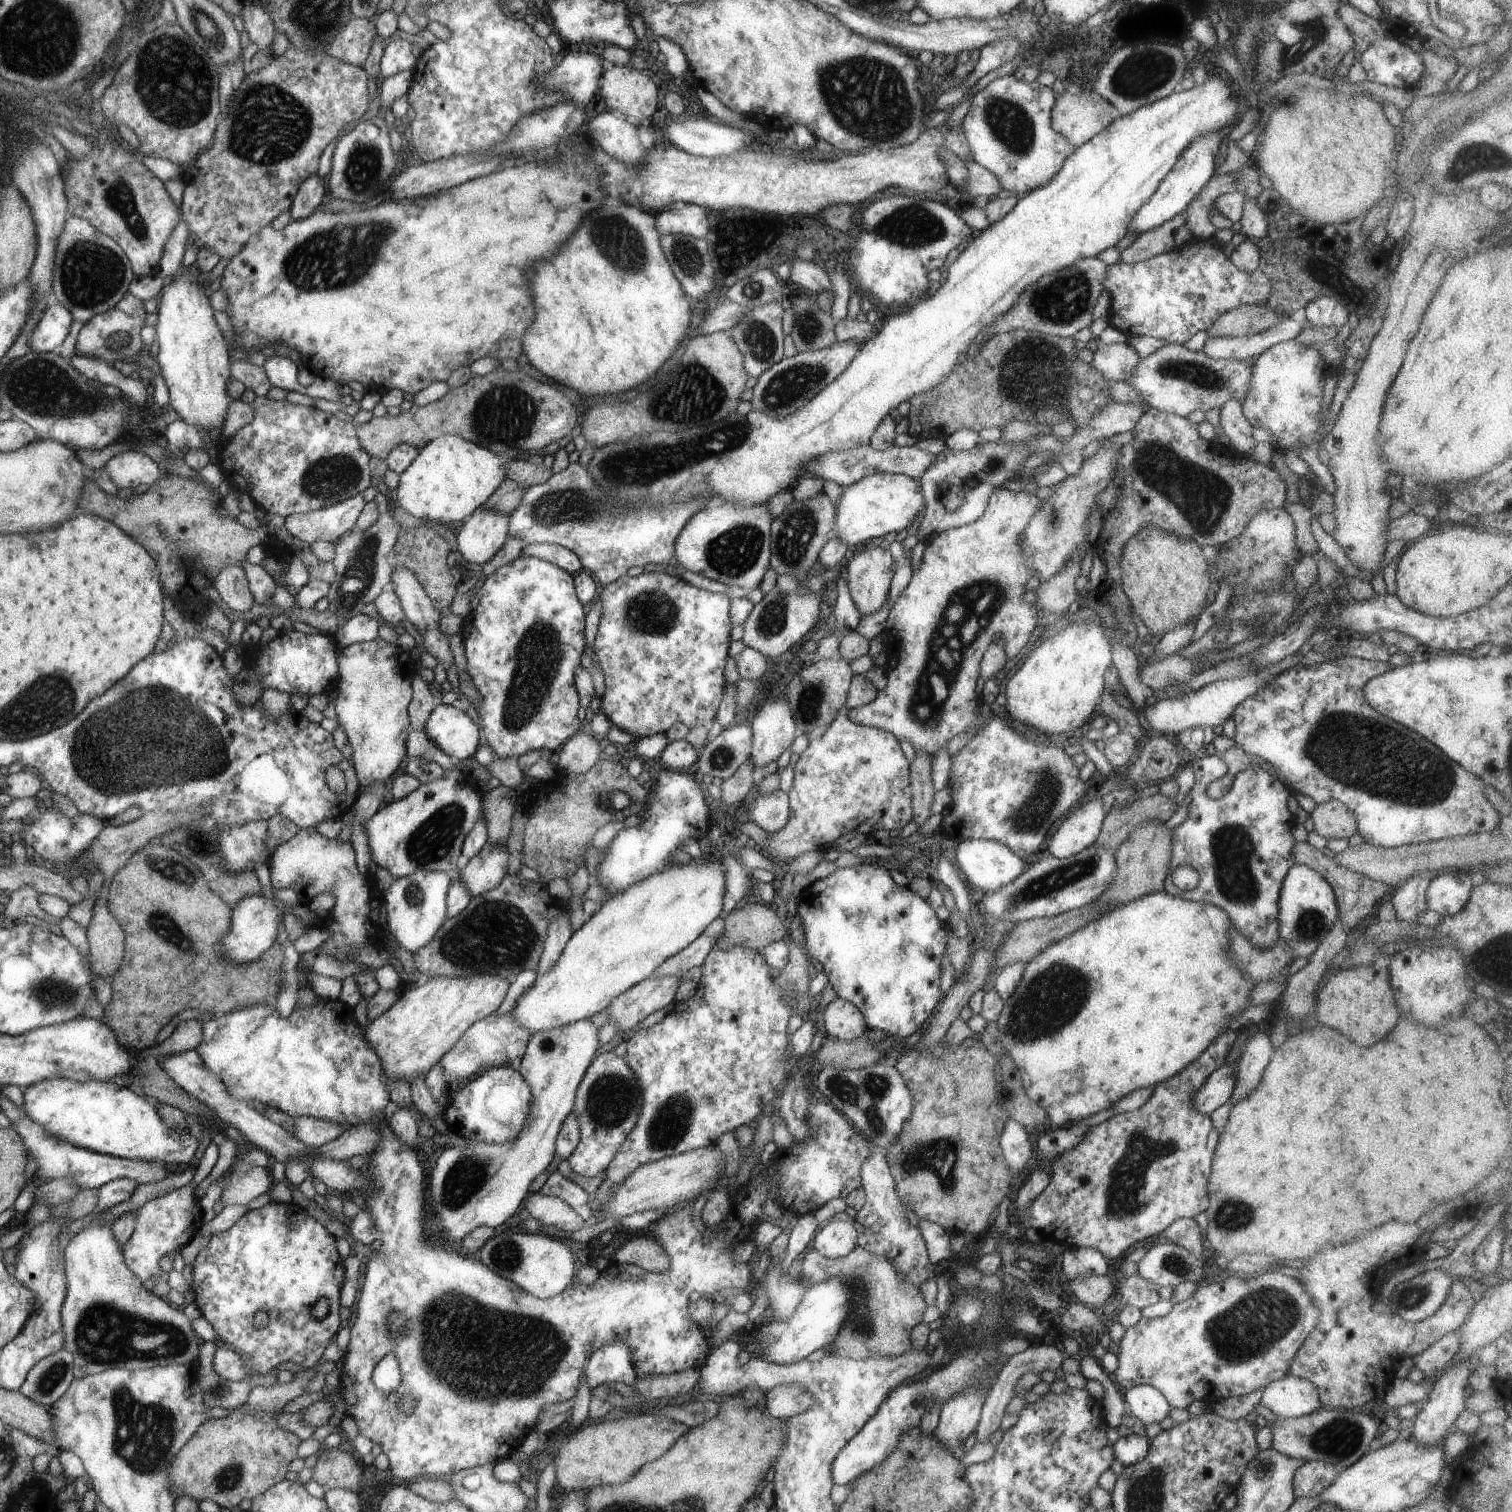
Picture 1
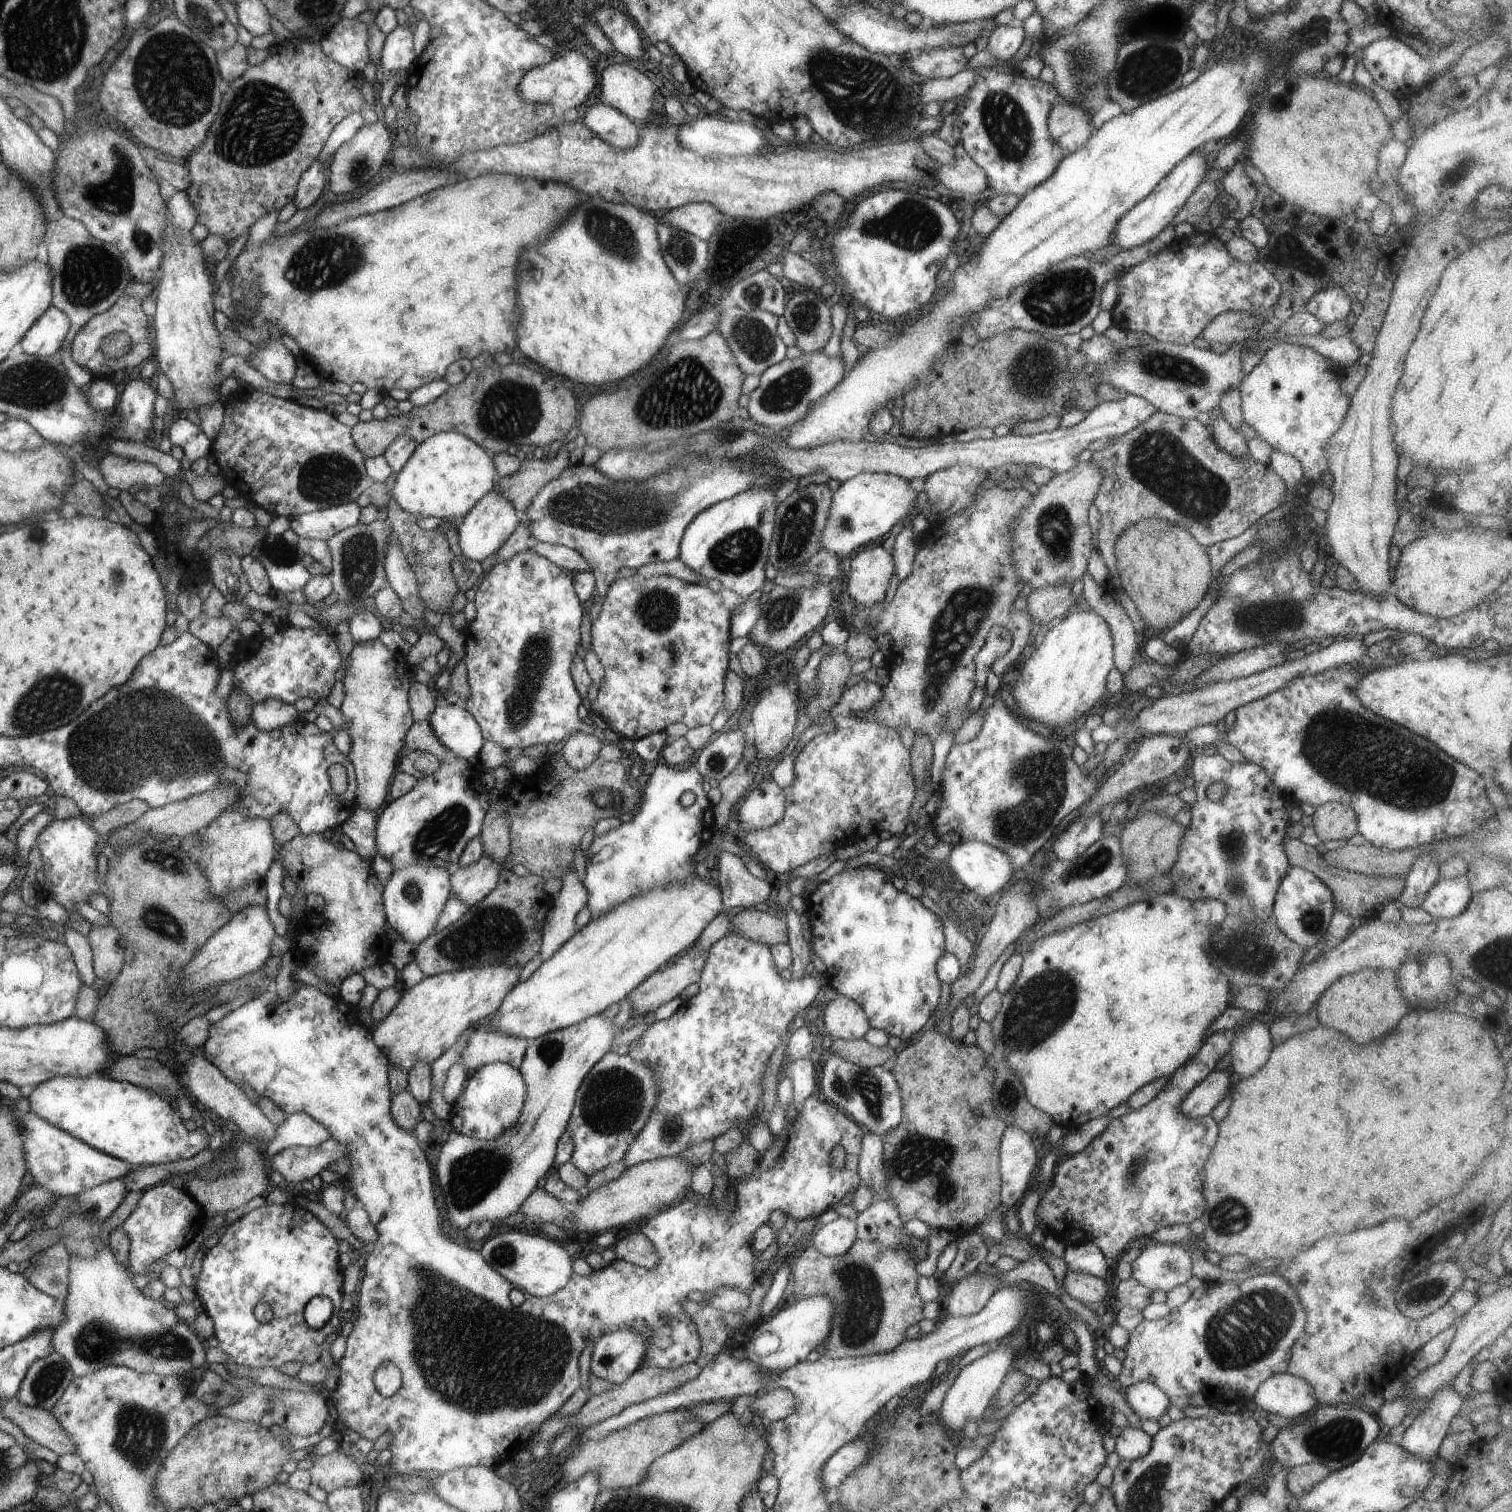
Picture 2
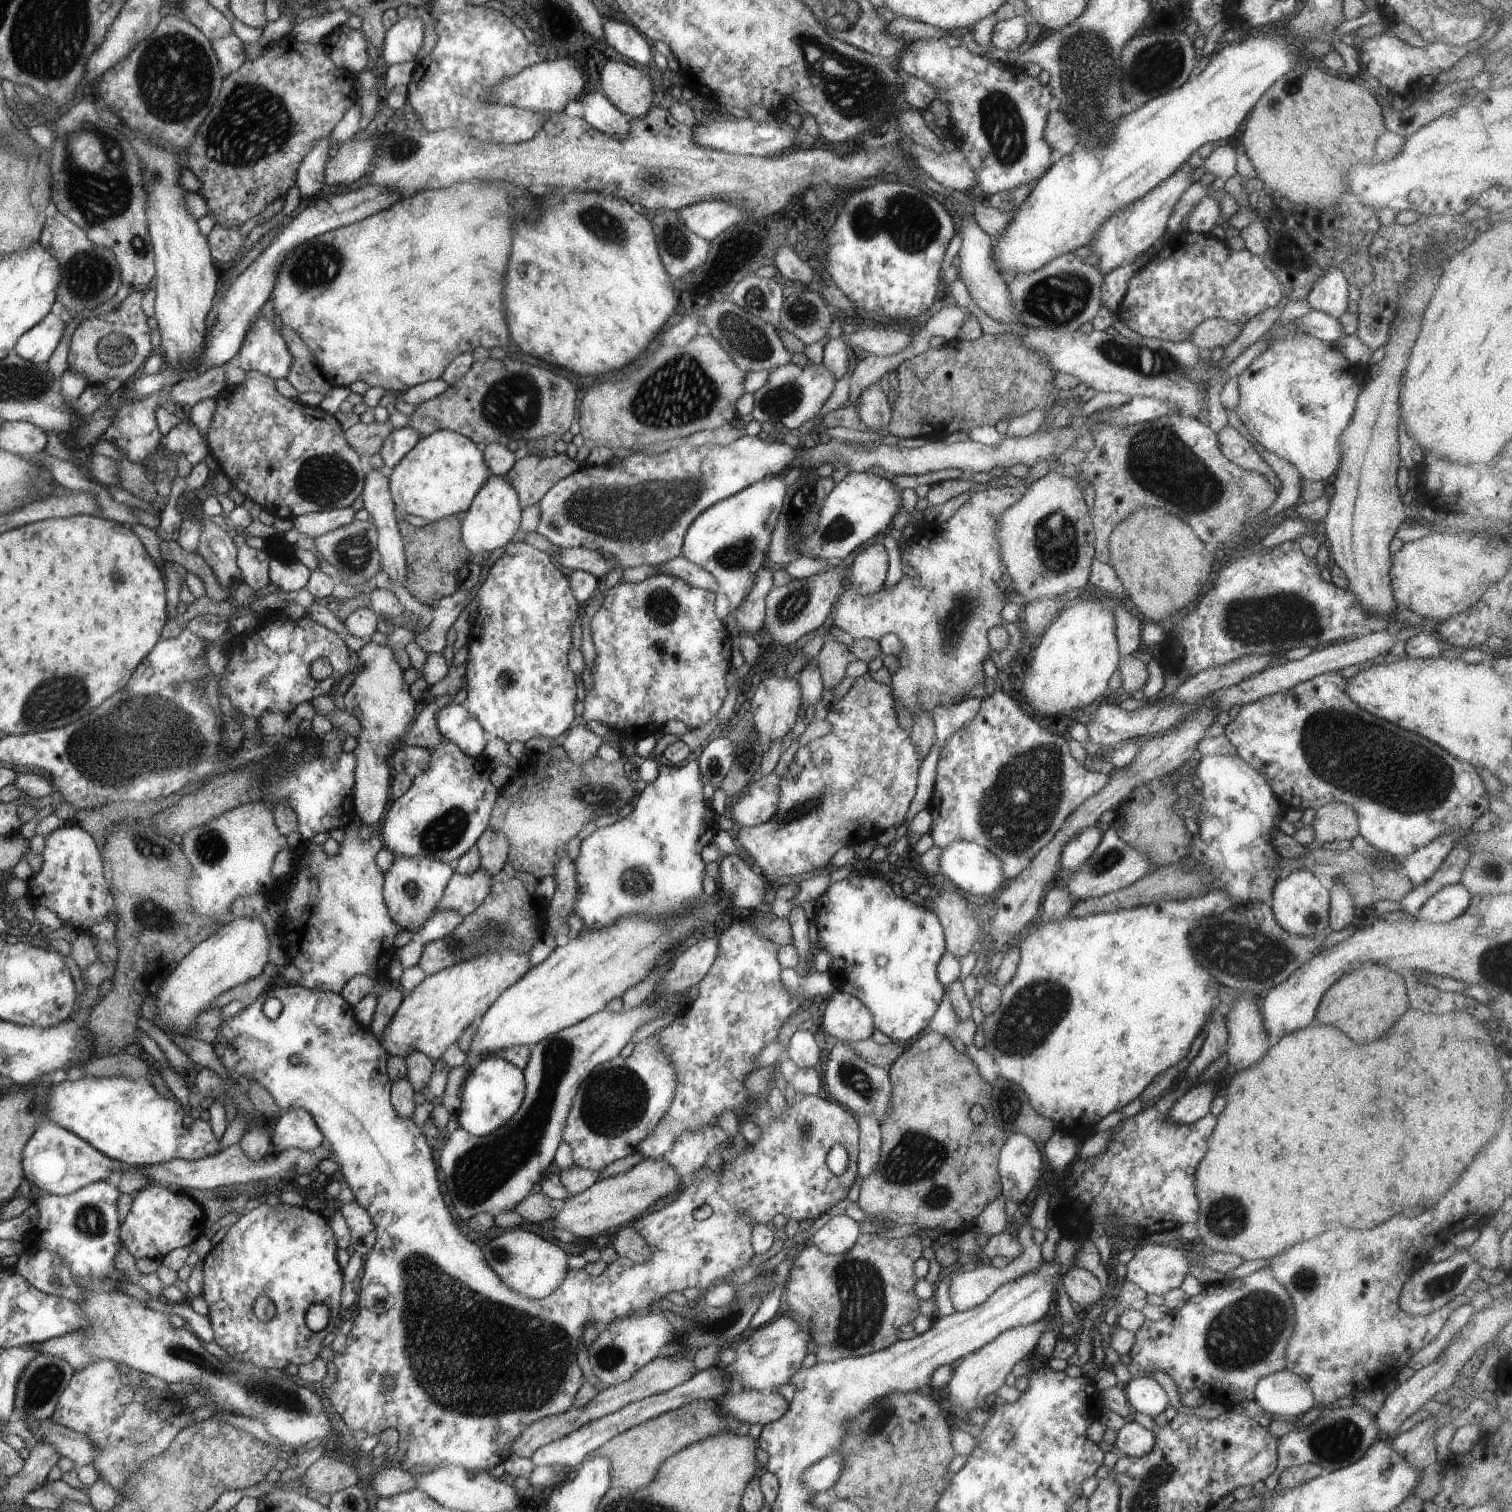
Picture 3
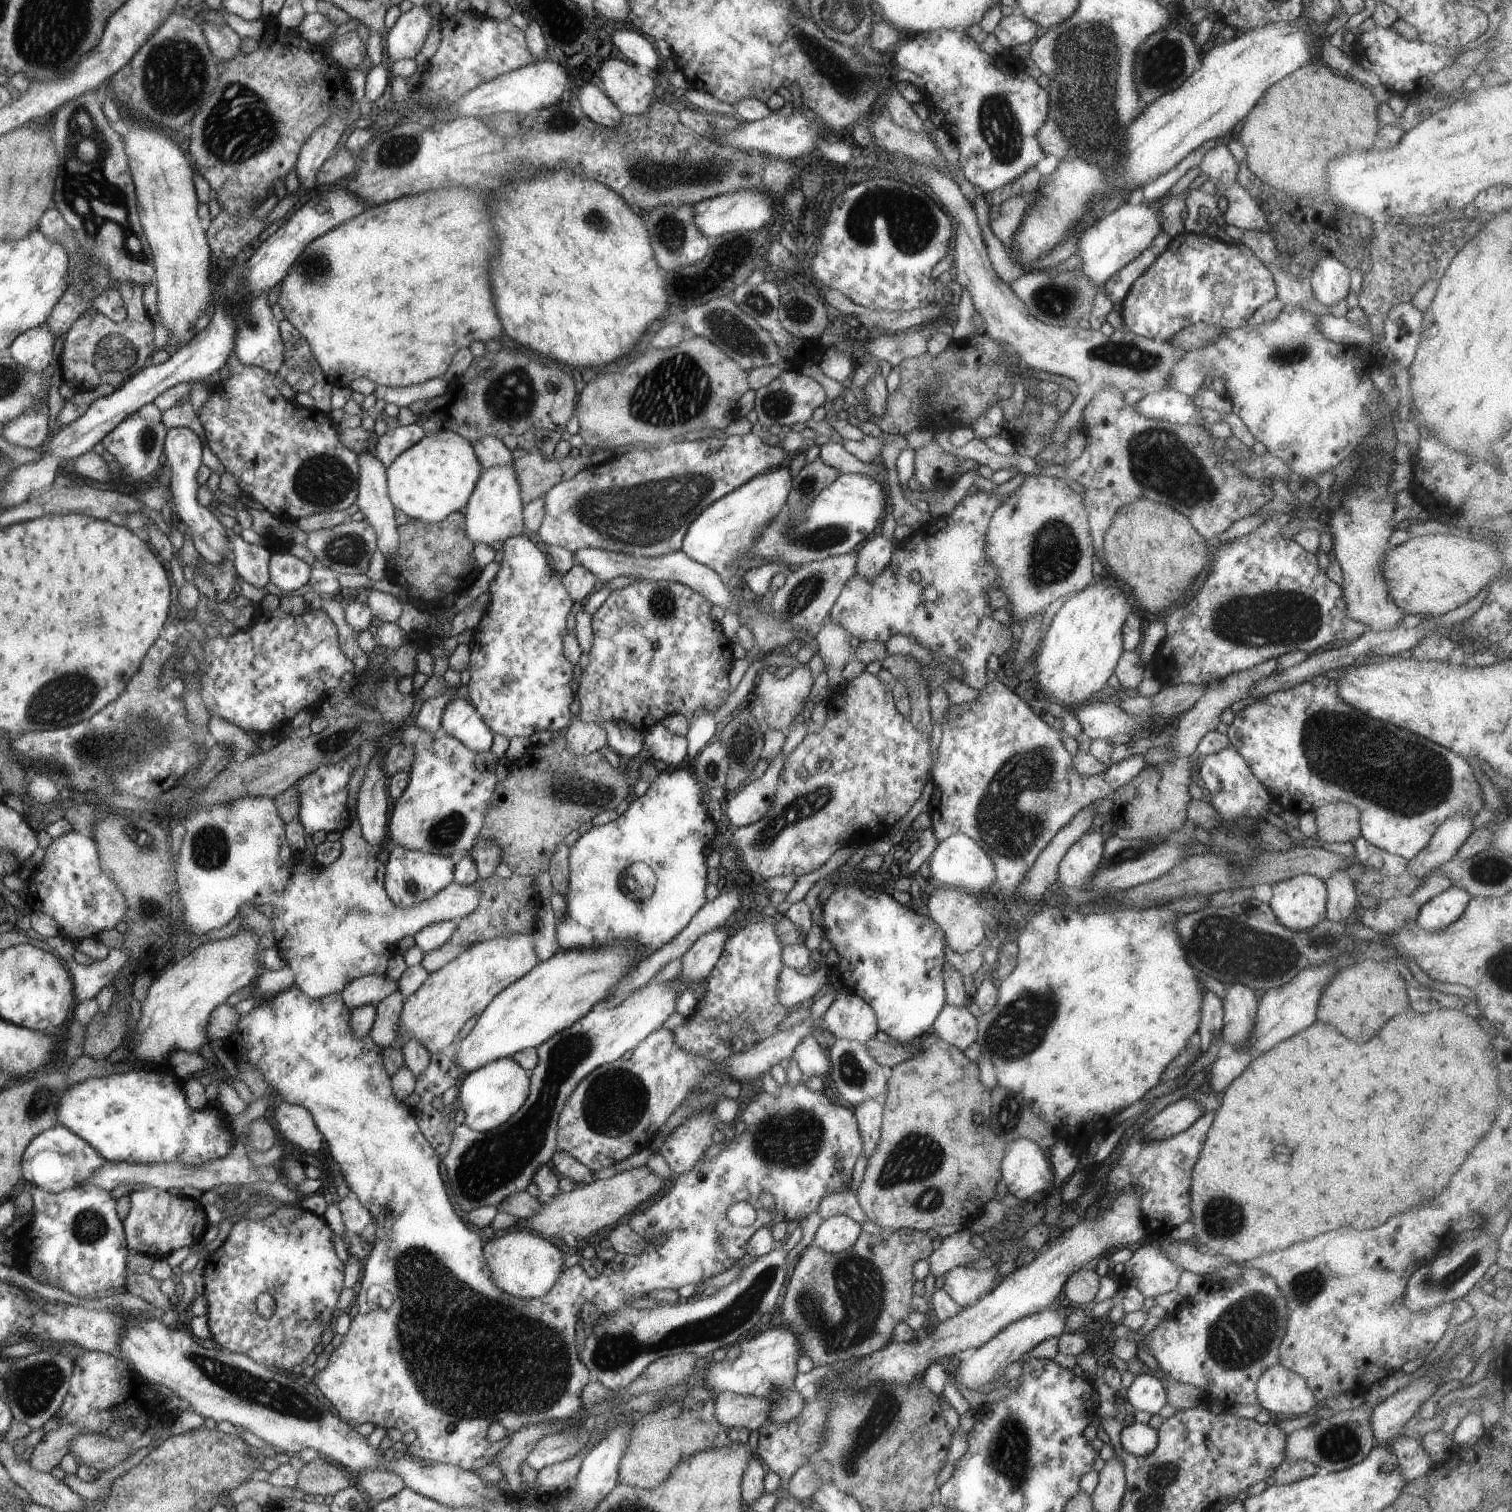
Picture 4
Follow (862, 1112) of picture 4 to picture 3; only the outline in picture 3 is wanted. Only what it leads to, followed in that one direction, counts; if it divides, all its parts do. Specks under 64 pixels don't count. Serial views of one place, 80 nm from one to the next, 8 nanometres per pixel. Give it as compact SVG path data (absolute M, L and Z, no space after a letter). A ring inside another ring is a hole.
M857 1116L859 1122L859 1155L857 1174L867 1179L874 1171L881 1153L880 1124L871 1116Z

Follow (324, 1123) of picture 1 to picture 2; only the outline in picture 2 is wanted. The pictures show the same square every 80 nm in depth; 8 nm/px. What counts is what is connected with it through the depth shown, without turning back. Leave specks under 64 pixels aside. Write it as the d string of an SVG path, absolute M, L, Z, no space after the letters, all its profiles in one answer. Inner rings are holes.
M297 1112L288 1116L284 1124L277 1127L275 1137L265 1147L269 1158L288 1148L315 1147L331 1138L330 1131L305 1112Z

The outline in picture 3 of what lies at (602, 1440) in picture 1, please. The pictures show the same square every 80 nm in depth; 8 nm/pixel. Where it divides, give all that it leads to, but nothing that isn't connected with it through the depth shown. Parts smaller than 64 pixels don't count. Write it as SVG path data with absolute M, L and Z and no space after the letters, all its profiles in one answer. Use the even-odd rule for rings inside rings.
M694 1401L686 1406L659 1414L617 1434L592 1451L589 1456L606 1457L609 1460L612 1487L635 1491L648 1486L657 1475L658 1467L661 1467L666 1459L680 1452L684 1447L718 1434L726 1428L714 1404L716 1404L714 1401Z

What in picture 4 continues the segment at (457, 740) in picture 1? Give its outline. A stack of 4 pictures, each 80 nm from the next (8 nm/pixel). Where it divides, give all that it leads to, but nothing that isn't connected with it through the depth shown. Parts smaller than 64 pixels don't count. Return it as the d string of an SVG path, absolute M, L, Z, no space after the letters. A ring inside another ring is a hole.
M467 699L450 701L445 706L441 723L447 733L476 752L489 751L493 746L495 732Z

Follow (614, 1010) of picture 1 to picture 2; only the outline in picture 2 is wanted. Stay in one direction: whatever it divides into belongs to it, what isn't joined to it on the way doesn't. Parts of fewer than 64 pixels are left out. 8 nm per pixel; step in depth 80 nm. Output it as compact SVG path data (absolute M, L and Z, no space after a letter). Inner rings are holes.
M697 951L678 958L671 967L658 969L627 996L633 1010L631 1015L655 1012L662 1004L674 1000L686 986L700 980L708 958L707 951Z

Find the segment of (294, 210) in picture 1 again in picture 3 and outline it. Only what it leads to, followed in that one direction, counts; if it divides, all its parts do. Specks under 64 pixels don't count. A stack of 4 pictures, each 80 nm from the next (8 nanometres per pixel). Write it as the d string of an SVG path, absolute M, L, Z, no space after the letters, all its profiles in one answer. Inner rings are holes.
M328 140L318 141L297 172L297 185L301 198L312 198L324 188L324 164L328 160Z

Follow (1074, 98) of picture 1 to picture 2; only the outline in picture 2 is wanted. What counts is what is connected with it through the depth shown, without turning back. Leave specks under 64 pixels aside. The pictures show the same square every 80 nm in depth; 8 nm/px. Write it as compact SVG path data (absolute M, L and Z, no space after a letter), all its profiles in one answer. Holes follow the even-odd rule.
M1063 99L1051 108L1047 121L1055 143L1071 153L1081 149L1094 130L1098 130L1092 124L1091 114L1083 106L1071 103L1068 99Z

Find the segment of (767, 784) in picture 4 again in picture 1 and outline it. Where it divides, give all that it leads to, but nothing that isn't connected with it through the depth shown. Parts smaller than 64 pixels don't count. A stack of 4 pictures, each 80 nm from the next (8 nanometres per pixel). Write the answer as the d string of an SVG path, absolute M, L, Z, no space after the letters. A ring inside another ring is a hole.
M780 789L773 794L758 796L752 804L742 805L739 811L750 814L752 820L768 833L777 833L790 820L789 796Z

